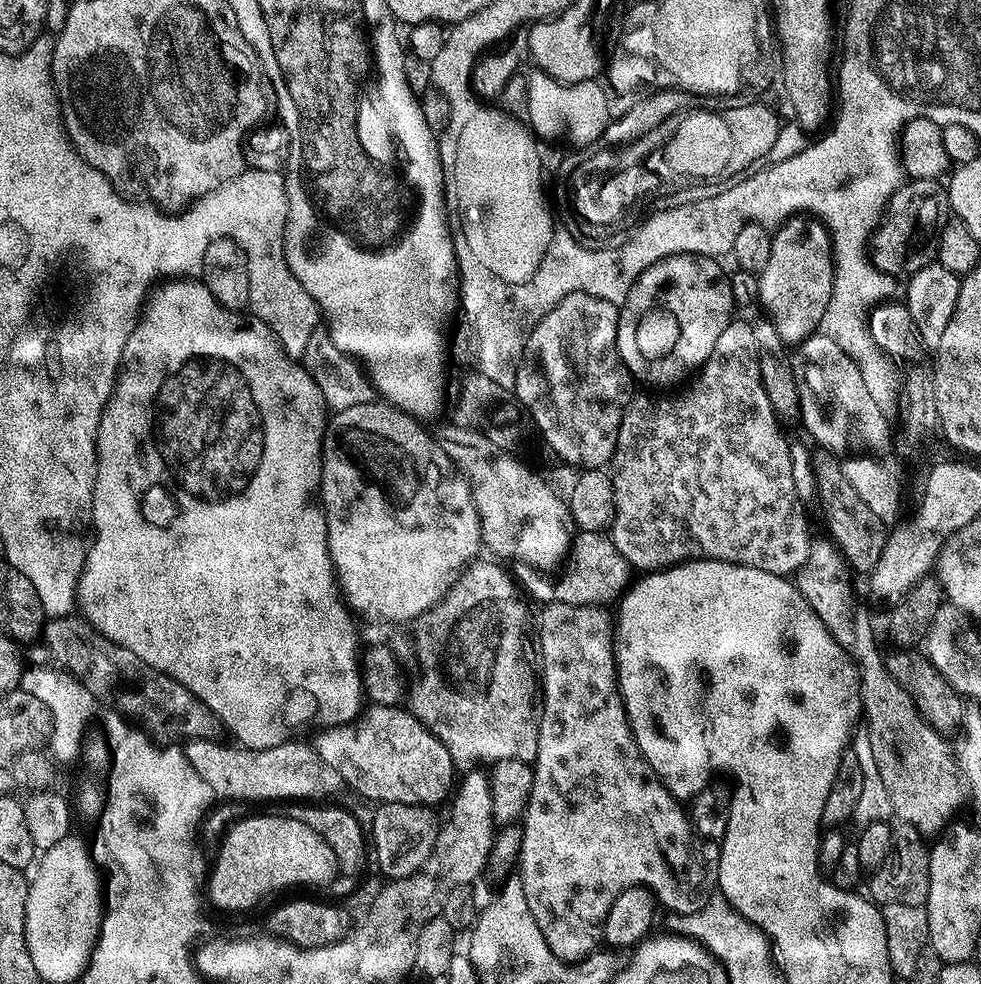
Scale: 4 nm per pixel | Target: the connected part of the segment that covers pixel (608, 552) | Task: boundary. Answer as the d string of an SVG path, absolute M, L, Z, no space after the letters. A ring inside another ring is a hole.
M577 531L572 537L572 547L563 567L564 574L556 585L547 580L547 575L541 574L528 564L517 563L514 571L519 587L533 601L552 602L558 604L573 604L573 606L608 606L608 603L619 601L629 587L628 572L630 566L622 554L618 554L618 546L614 546L611 535L604 532Z

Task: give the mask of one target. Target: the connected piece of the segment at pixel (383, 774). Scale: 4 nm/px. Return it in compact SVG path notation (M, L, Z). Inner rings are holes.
M372 704L368 709L365 707L351 722L337 723L320 730L314 739L314 747L326 766L334 766L334 770L338 770L347 787L349 784L358 795L380 804L406 802L436 806L439 800L447 801L454 788L454 765L450 752L442 742L438 742L438 738L434 738L434 734L430 734L430 730L426 730L426 726L422 726L422 722L400 706Z

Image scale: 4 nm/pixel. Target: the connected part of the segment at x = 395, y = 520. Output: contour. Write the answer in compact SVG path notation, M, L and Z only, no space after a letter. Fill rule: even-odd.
M373 402L350 406L350 410L332 412L324 426L324 445L320 447L320 486L318 500L322 505L325 522L325 534L328 542L328 557L332 560L332 570L335 573L336 586L344 604L357 617L365 616L368 620L381 620L384 624L403 625L428 608L432 608L444 596L449 585L476 557L476 551L481 551L480 524L474 510L472 495L468 490L468 482L460 475L452 459L442 450L439 439L424 432L425 425L415 416L392 407L387 402Z

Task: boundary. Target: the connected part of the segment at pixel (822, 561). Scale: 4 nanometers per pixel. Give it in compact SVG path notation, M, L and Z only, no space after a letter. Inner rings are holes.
M813 539L808 545L808 557L795 573L794 583L796 589L810 602L814 614L822 618L822 626L830 630L833 638L839 644L851 646L854 642L854 600L852 600L852 580L850 569L840 554L840 549L832 543L831 539Z

